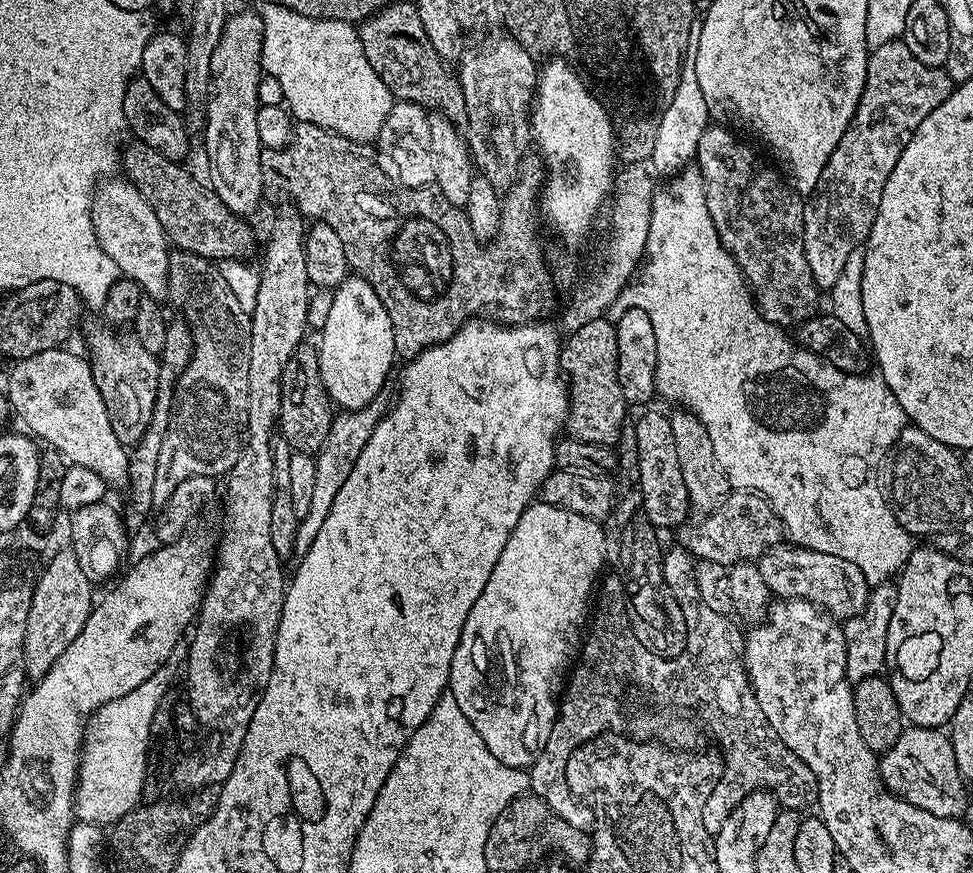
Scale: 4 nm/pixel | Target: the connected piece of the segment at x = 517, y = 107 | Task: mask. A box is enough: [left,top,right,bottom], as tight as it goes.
[458,34,538,190]

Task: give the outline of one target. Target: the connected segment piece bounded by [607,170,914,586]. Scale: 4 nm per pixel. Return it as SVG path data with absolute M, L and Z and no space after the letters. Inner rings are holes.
M685 170L667 181L665 192L656 190L653 194L653 213L650 215L649 237L646 240L645 257L631 283L622 289L607 315L615 318L626 314L626 310L646 310L650 314L650 322L654 326L654 338L658 338L658 366L656 367L656 390L662 397L673 400L676 406L694 413L706 426L710 434L710 442L714 442L714 454L718 454L718 462L728 475L729 485L736 490L759 492L773 510L780 515L787 535L793 545L802 548L812 548L822 554L834 554L846 562L850 562L866 578L869 586L887 584L903 569L912 556L914 538L894 518L892 508L888 505L888 497L882 491L882 465L891 453L893 444L906 427L906 417L898 398L894 398L886 382L876 374L861 374L851 376L834 364L816 356L810 349L798 346L795 339L788 337L789 333L779 324L771 324L760 312L760 309L750 291L750 285L736 257L725 248L720 241L720 231L712 221L708 209L706 181L699 171Z

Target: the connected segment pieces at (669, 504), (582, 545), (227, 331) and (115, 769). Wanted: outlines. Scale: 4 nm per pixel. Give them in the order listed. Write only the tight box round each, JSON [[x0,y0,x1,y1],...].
[[634,410,690,528],[448,502,606,769],[153,256,250,506],[74,646,185,826]]

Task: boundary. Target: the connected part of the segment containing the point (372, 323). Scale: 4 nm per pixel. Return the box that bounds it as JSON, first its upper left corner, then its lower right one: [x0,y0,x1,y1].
[318,275,397,411]

